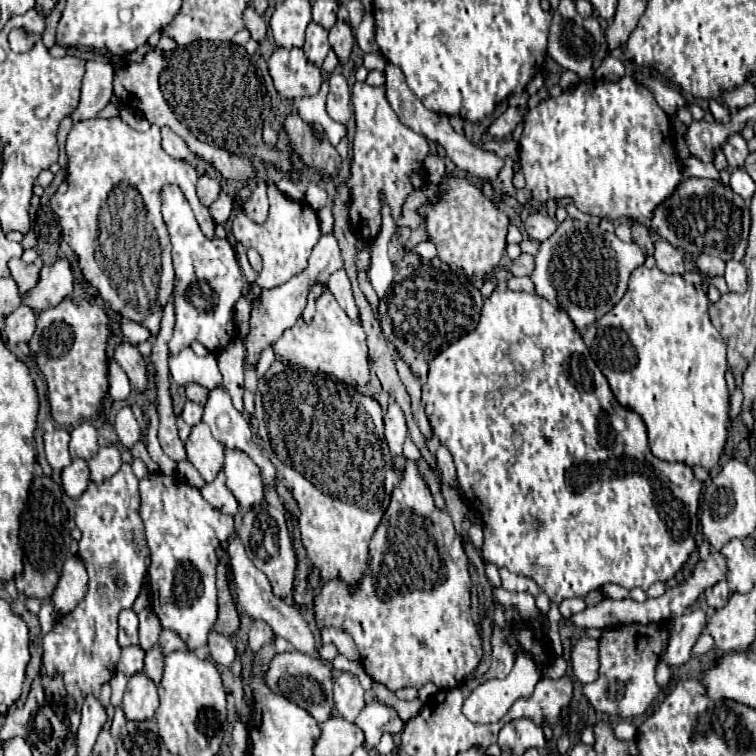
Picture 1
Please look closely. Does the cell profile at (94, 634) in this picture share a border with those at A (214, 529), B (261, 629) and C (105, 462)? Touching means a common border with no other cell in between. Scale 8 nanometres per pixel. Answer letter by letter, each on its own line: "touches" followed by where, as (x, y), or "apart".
A: touches (144, 531)
B: apart
C: touches (107, 477)

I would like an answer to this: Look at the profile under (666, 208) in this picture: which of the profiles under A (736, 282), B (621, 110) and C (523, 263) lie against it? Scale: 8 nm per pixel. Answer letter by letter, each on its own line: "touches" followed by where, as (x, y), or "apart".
A: touches (734, 259)
B: touches (664, 200)
C: apart

